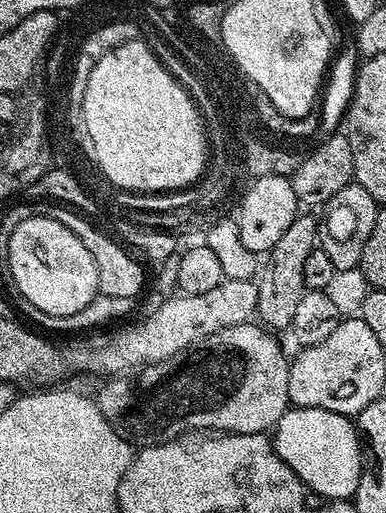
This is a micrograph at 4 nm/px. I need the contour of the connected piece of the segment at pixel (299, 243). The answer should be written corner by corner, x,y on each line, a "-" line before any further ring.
301,213
295,221
291,221
291,226
283,232
283,237
279,237
279,241
275,241
275,245
267,252
266,261
259,271
259,278
256,280
257,285
257,313
256,318
260,320
266,328
272,329
274,332
281,333
281,330
292,328
293,318
299,301
302,300
306,293
305,282
303,281
303,265
307,261
307,257
312,253
314,247
319,243
319,223
316,218
312,219
312,214

